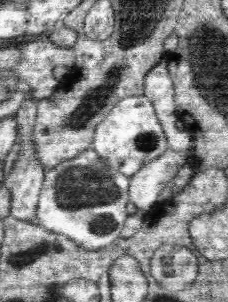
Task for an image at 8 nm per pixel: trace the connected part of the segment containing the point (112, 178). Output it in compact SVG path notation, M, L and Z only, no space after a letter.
M87 149L53 168L45 169L37 212L33 220L27 221L41 225L49 232L70 238L85 251L99 251L122 237L122 228L128 217L126 207L130 200L129 188L130 177L102 163L93 150Z

